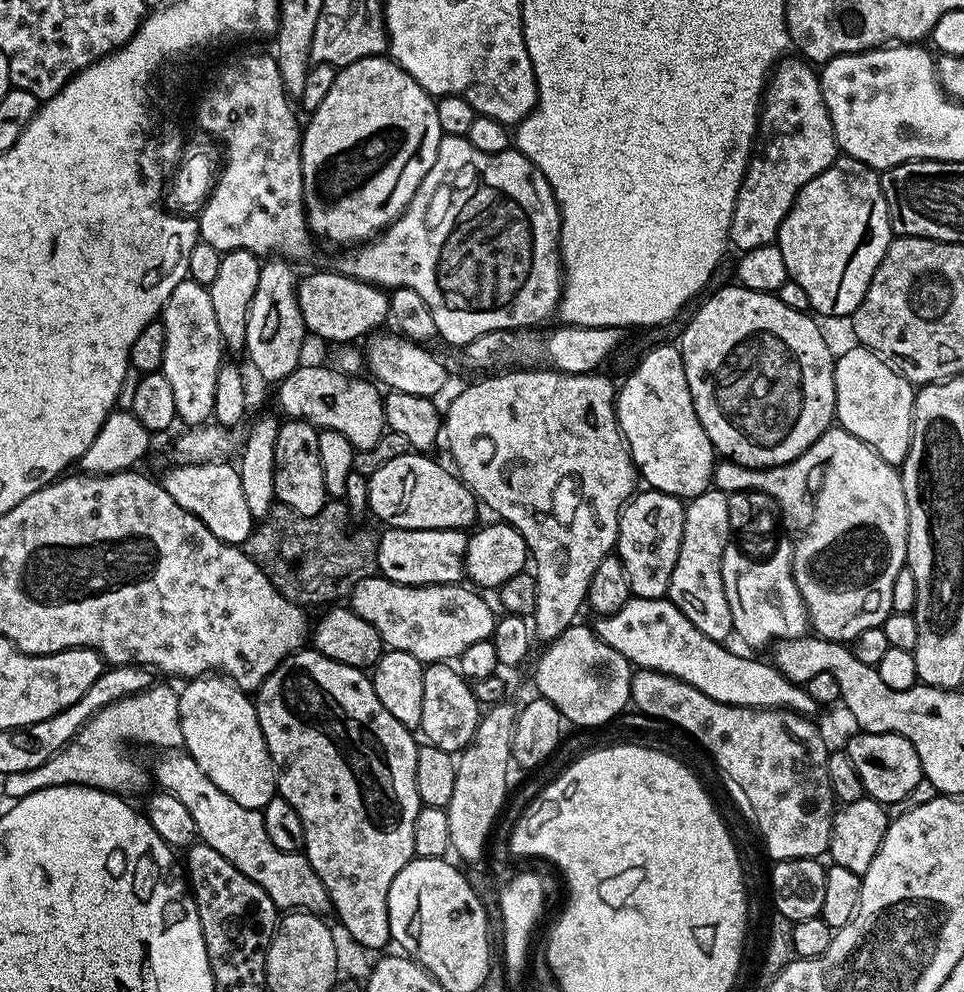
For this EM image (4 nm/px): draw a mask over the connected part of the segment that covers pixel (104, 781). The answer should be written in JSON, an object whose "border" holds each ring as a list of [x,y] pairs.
{"border":[[[160,682],[133,696],[122,698],[110,706],[95,712],[80,727],[80,732],[50,762],[34,766],[34,770],[22,770],[18,774],[3,777],[4,792],[9,801],[15,802],[34,790],[50,786],[86,785],[116,795],[131,796],[150,784],[149,773],[125,757],[122,745],[127,740],[137,740],[140,744],[153,744],[156,750],[183,749],[182,722],[180,721],[180,698],[177,689],[167,688]]]}

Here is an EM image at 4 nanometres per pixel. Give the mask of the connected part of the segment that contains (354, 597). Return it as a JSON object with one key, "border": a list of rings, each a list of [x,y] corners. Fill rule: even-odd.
{"border":[[[377,574],[362,578],[352,587],[350,607],[374,626],[391,651],[414,654],[425,666],[456,662],[462,650],[474,646],[474,642],[492,639],[498,619],[475,587],[464,587],[463,583],[406,586]]]}

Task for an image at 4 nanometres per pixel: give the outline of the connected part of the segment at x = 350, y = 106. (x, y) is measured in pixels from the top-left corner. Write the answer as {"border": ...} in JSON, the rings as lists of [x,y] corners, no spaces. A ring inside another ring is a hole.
{"border":[[[387,55],[367,56],[337,71],[334,86],[330,86],[330,94],[326,94],[322,106],[318,106],[318,110],[311,112],[307,119],[308,124],[306,120],[302,128],[300,157],[302,158],[302,182],[304,183],[304,213],[308,215],[308,228],[313,237],[320,239],[321,236],[322,239],[329,240],[332,244],[356,246],[379,236],[406,210],[410,198],[414,198],[418,186],[422,186],[422,178],[430,174],[430,166],[434,166],[438,158],[438,146],[442,133],[438,126],[436,100],[429,96],[426,90],[422,90],[422,86],[418,86],[418,82],[414,82],[414,78],[410,78],[410,74],[406,74],[406,70],[402,70],[402,66],[398,66],[395,60]]]}

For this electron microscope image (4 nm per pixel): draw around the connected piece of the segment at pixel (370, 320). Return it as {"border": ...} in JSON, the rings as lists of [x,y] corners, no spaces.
{"border":[[[339,270],[310,273],[297,283],[296,292],[307,331],[320,340],[329,340],[332,346],[351,345],[359,336],[371,337],[390,320],[389,293],[385,289],[343,276]]]}

